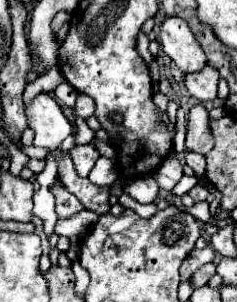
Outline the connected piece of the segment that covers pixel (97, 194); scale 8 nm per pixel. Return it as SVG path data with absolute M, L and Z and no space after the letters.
M52 151L56 163L58 163L58 181L82 201L82 205L98 215L108 213L110 203L108 203L108 187L96 187L90 183L90 179L82 179L76 175L72 159L68 153L60 155L60 151Z

